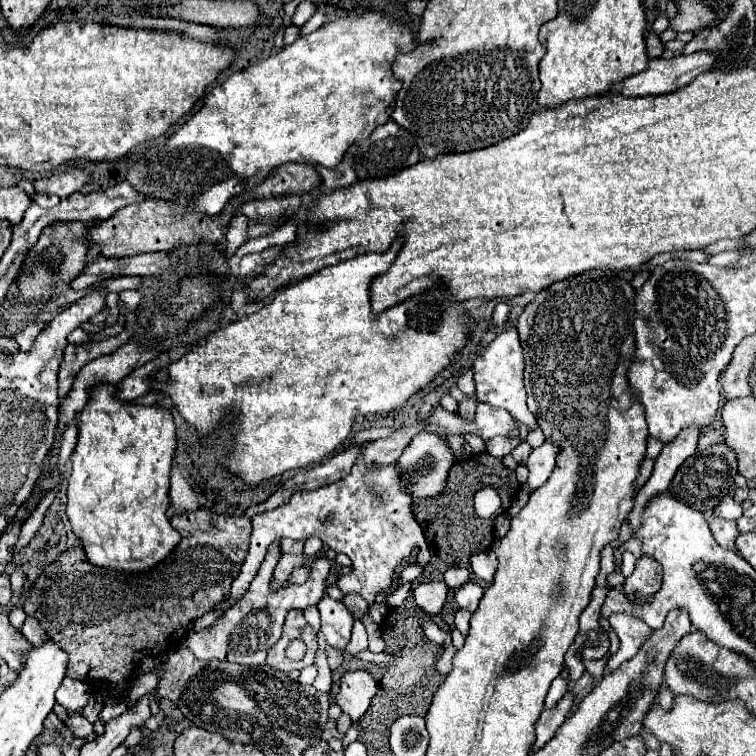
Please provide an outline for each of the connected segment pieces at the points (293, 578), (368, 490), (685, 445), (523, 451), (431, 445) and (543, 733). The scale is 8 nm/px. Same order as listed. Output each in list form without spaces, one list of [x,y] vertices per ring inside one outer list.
[[[297,567],[297,569],[293,569],[293,573],[289,575],[289,579],[287,579],[287,583],[283,583],[281,587],[285,587],[285,585],[301,585],[301,583],[305,583],[305,579],[309,577],[309,567]]]
[[[359,455],[357,463],[351,467],[351,473],[345,479],[317,489],[295,491],[289,503],[253,517],[251,549],[241,567],[241,573],[233,581],[229,597],[225,599],[225,603],[219,603],[217,609],[227,609],[235,599],[243,597],[253,577],[257,575],[269,543],[279,537],[293,540],[319,537],[329,549],[349,555],[349,559],[353,561],[352,574],[340,576],[336,585],[339,585],[345,595],[359,593],[369,603],[373,603],[379,593],[391,591],[395,583],[395,569],[405,559],[409,559],[415,547],[427,547],[423,529],[413,513],[413,497],[403,485],[397,463],[389,463],[385,467],[369,471],[363,455]]]
[[[689,427],[689,431],[681,431],[681,435],[673,441],[673,443],[665,443],[659,457],[655,459],[655,467],[653,473],[649,477],[649,481],[643,485],[643,489],[637,493],[635,497],[635,507],[629,513],[629,521],[633,525],[633,529],[639,529],[639,521],[641,521],[641,511],[645,507],[645,503],[655,497],[657,493],[669,489],[671,479],[675,475],[675,471],[679,469],[679,465],[691,457],[695,453],[697,447],[697,431],[693,431],[693,427]]]
[[[523,442],[522,444],[518,445],[514,450],[512,450],[510,454],[516,460],[516,462],[518,462],[518,464],[525,465],[531,451],[531,446],[527,442]]]
[[[417,433],[411,441],[411,445],[403,451],[403,455],[397,459],[399,469],[403,473],[407,489],[413,493],[413,497],[433,497],[445,489],[445,479],[451,469],[453,461],[453,451],[447,445],[447,439],[441,435],[433,433]]]
[[[567,691],[553,709],[545,709],[541,713],[541,717],[539,717],[537,725],[535,725],[537,727],[537,741],[533,745],[533,751],[541,749],[555,735],[555,731],[559,729],[559,725],[563,725],[563,721],[567,719],[573,703],[575,703],[575,693]]]

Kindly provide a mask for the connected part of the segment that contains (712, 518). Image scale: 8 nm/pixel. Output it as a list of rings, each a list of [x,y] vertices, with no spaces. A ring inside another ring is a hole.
[[[709,515],[707,521],[709,521],[709,527],[711,527],[717,543],[721,543],[721,547],[725,547],[725,549],[737,551],[737,545],[735,545],[735,539],[739,535],[737,523],[735,521],[727,521],[723,517],[717,517],[717,515]]]

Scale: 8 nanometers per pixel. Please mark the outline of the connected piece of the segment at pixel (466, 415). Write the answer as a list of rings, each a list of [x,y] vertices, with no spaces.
[[[469,397],[467,401],[463,401],[463,403],[459,405],[459,413],[461,413],[461,417],[463,417],[463,419],[467,419],[467,421],[473,421],[473,419],[475,419],[476,408],[477,401]]]

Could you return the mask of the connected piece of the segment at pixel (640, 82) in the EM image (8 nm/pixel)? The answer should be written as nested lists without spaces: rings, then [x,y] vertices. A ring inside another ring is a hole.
[[[697,51],[691,55],[677,55],[671,59],[651,59],[647,71],[637,73],[615,85],[613,91],[623,97],[665,95],[689,85],[697,75],[709,71],[715,63],[715,55],[709,51]]]

